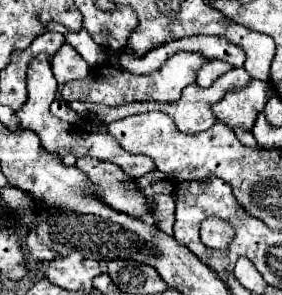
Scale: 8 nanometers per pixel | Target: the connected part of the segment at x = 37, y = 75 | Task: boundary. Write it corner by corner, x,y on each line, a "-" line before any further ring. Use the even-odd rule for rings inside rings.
39,54
33,58
33,62
29,64
29,70
27,70
27,102
19,108
19,120
21,120
21,126
27,128
27,130
33,130
47,152
51,154
59,154
59,156
65,156
65,154
73,154
73,156
93,156
93,158
101,158
101,160
109,160
113,164
117,164
125,174
133,176
133,178
139,178
147,172
151,172
155,168
153,162
149,162
149,158
141,156
141,154
129,154
125,152
117,140
111,136
111,134
91,134
91,132
81,132
79,128
75,128
73,124
69,122
63,122
59,118
55,118
51,112
49,112
49,106
51,102
55,100
55,92
57,92
57,80
51,72
51,62
49,62
49,56
47,54

